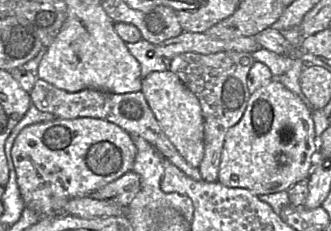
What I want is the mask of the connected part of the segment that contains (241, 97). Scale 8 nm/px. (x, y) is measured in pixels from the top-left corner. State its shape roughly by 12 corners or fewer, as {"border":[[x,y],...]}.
{"border":[[187,52],[168,70],[198,98],[202,180],[250,97],[249,52]]}

